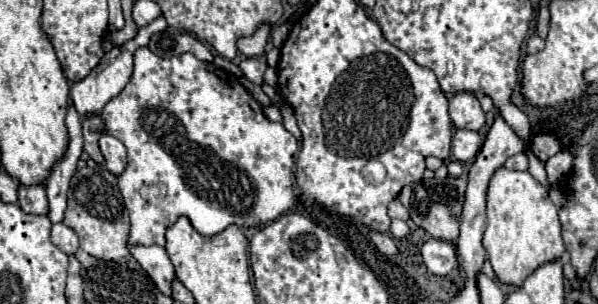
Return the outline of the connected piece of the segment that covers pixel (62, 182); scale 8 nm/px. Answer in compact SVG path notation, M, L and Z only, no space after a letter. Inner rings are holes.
M70 104L68 108L68 116L66 116L66 126L70 132L70 144L66 150L66 156L54 166L52 176L46 182L46 196L48 196L48 218L50 222L62 222L64 212L66 212L66 192L68 192L68 184L70 178L76 170L76 162L82 154L82 126L80 126L80 116L74 110L74 106Z

